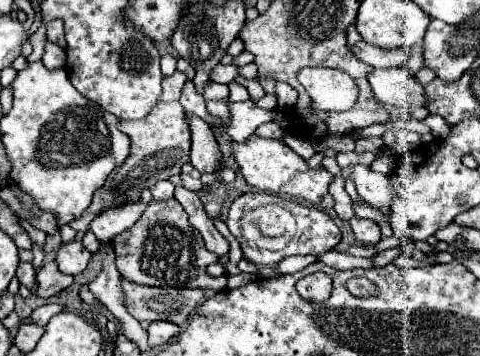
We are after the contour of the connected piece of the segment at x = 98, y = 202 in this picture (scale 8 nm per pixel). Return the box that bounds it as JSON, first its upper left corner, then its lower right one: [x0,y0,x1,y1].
[72,72,190,232]

